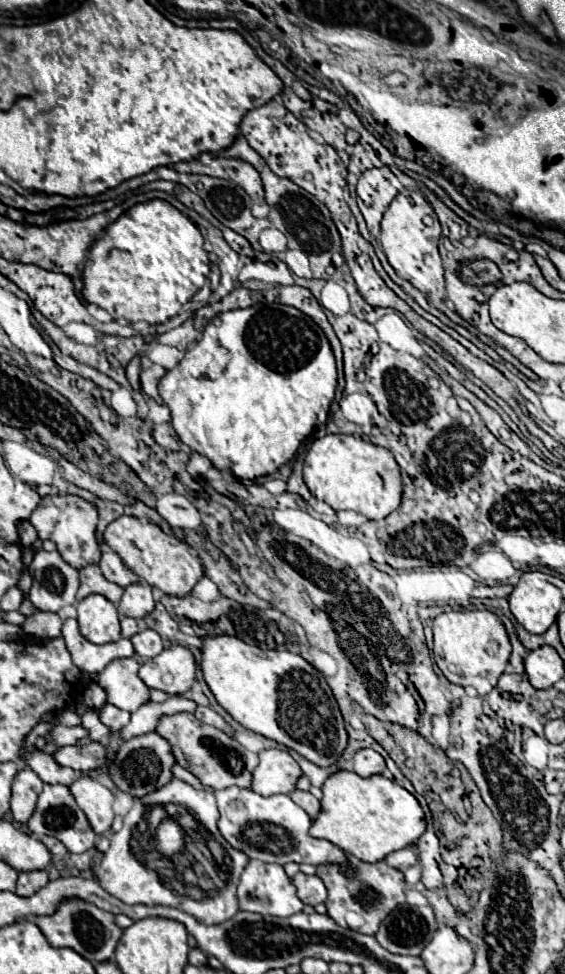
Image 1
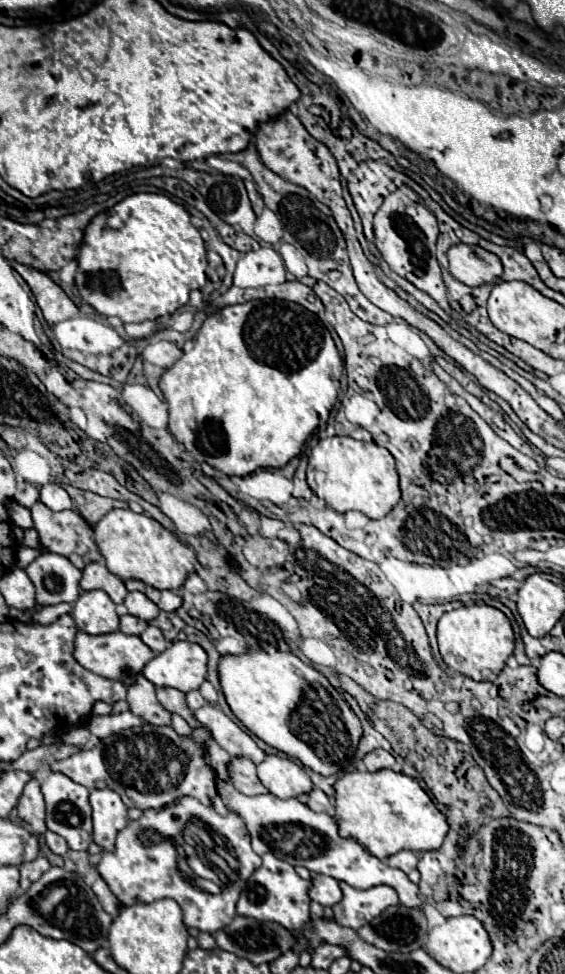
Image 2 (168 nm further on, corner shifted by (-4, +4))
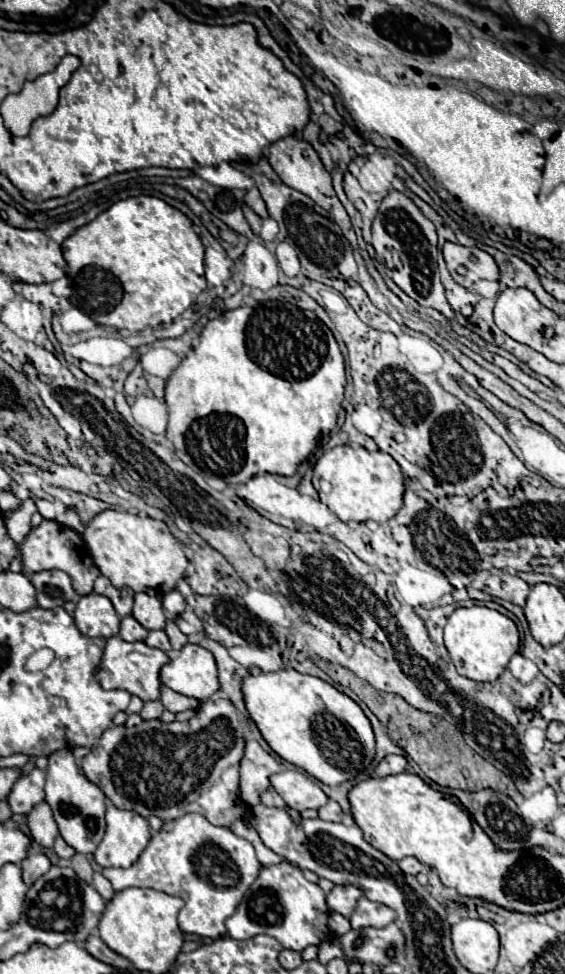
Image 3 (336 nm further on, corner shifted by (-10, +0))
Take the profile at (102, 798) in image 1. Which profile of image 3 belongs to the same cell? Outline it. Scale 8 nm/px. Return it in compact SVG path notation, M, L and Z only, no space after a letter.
M107 804L107 830L95 850L99 866L131 866L151 838L147 820L133 810L121 810Z

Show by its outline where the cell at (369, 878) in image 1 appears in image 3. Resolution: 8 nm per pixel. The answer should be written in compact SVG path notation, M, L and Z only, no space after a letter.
M365 896L357 902L357 908L349 918L351 928L367 928L367 926L379 928L379 926L387 926L393 920L397 920L395 910L391 910L389 906L383 906L379 902L371 902Z

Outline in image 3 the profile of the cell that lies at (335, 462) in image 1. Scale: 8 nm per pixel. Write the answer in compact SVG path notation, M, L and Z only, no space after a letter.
M335 446L317 460L313 474L313 486L319 492L321 502L325 502L343 522L387 522L401 510L405 490L403 474L399 464L381 450L369 452L361 446Z

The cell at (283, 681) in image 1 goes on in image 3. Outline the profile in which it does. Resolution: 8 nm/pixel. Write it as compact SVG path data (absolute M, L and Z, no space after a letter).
M283 668L277 672L261 672L257 676L247 674L243 678L241 690L245 698L245 708L271 750L283 760L295 764L297 768L307 770L307 774L315 776L319 782L327 786L337 786L345 780L355 778L371 764L375 756L375 736L369 718L363 714L357 702L333 688L329 682L309 674L301 674L293 668Z

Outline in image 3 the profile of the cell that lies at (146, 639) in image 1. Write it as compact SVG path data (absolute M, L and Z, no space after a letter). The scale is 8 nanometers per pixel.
M151 630L149 636L147 636L147 640L145 640L145 644L151 646L151 648L159 648L163 652L169 652L171 650L169 638L167 638L167 634L163 630Z

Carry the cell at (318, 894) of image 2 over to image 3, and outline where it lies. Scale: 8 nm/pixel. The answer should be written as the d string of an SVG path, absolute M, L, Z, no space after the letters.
M337 884L333 886L333 890L327 894L327 906L331 912L337 912L341 916L347 916L355 910L355 904L357 900L361 898L361 890L357 886L343 886L343 884Z

